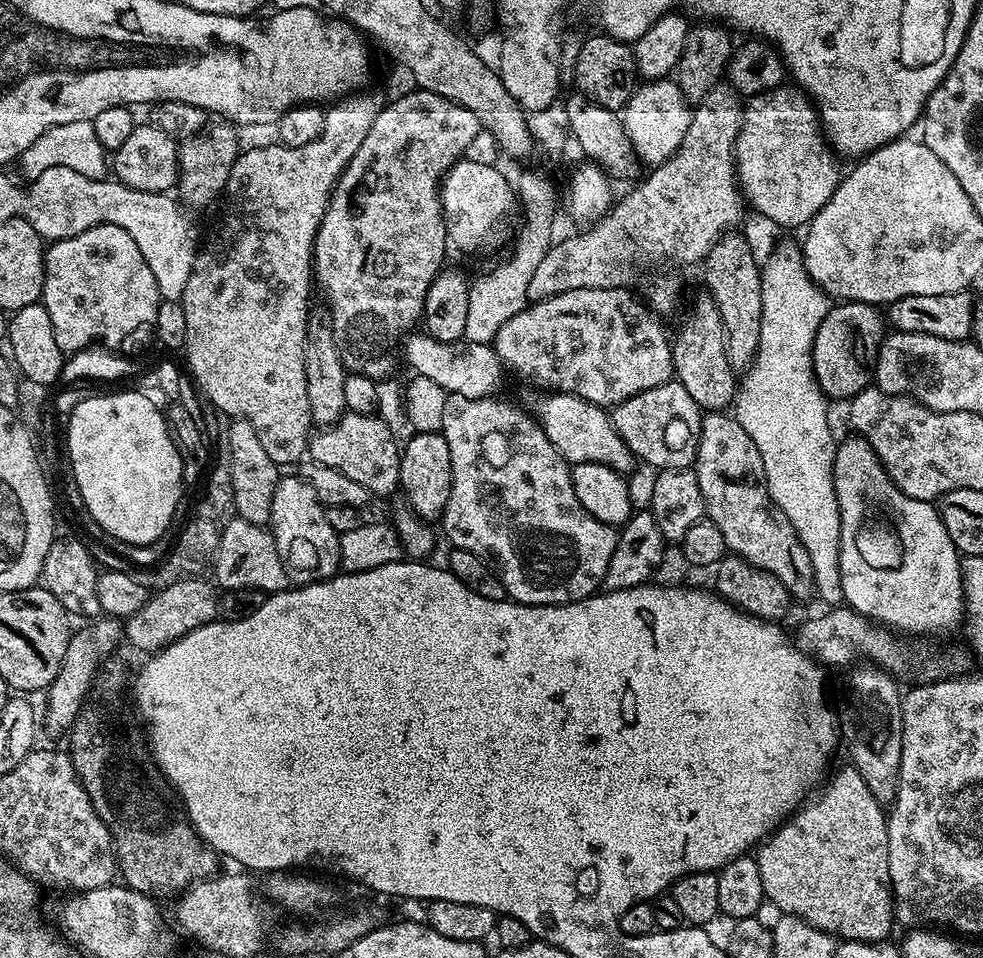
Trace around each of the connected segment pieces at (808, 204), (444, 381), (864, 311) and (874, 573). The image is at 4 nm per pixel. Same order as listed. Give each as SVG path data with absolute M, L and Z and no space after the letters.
M781 86L751 97L744 108L744 121L736 139L736 178L747 207L761 212L772 224L780 228L800 228L812 223L812 219L826 206L842 179L838 157L826 143L820 127L816 105L810 97L795 86Z
M427 334L416 335L409 335L402 344L403 363L405 360L413 368L416 376L425 376L430 378L430 382L438 382L438 386L442 386L445 393L471 400L481 400L487 396L495 397L499 393L496 391L499 390L504 376L506 377L506 369L491 343L443 344Z
M845 300L829 307L812 347L812 373L829 401L851 401L874 380L878 350L886 335L886 320L875 304Z
M855 434L849 437L837 443L832 467L836 501L840 507L838 592L843 603L900 634L954 631L966 620L962 556L956 551L954 542L950 542L950 534L946 534L939 507L931 500L910 498L910 494L903 492L888 477L888 471L870 442Z

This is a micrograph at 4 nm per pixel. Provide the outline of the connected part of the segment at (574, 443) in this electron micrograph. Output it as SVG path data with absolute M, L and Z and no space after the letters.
M553 391L551 394L544 394L537 402L534 415L546 438L550 438L556 451L569 465L598 462L610 466L615 472L625 474L631 473L632 467L637 467L636 457L628 449L626 442L622 442L618 430L614 430L611 415L601 405L592 404L570 392Z

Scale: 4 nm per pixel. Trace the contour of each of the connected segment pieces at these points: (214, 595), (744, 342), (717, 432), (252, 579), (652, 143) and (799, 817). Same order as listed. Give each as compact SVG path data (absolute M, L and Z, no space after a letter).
M203 575L188 576L165 588L157 588L147 602L123 621L127 643L132 643L143 654L155 654L198 626L206 626L220 616L220 596L211 579Z
M725 234L709 250L702 261L704 284L707 295L714 298L718 314L722 318L726 354L732 371L740 374L752 365L752 359L758 350L758 338L762 330L762 282L760 281L761 265L756 264L752 248L737 234Z
M722 411L704 416L694 471L698 490L702 490L707 519L722 530L728 552L749 560L763 572L774 574L793 597L813 595L810 554L806 554L806 546L802 546L794 526L790 526L790 518L786 518L772 501L764 477L762 454L758 446L754 446L750 434L742 430L735 415Z
M239 518L229 520L222 530L214 557L214 572L215 568L215 583L224 590L249 588L271 594L285 591L290 584L286 566L282 566L282 558L278 558L278 546L271 531L263 524L246 522Z
M665 78L641 83L622 109L624 129L630 138L632 149L648 166L665 164L676 153L678 146L682 146L686 130L690 130L693 109L690 104L688 108L683 90L674 81L675 79Z
M855 766L847 767L848 768L838 769L836 773L833 771L831 775L823 781L819 791L811 798L805 799L799 811L787 822L781 823L776 831L771 833L771 835L755 849L754 855L758 862L758 874L762 874L765 897L767 897L771 903L773 900L773 902L780 907L779 911L781 913L789 916L800 916L806 922L810 922L813 928L820 928L823 932L830 932L841 941L867 940L869 942L884 942L891 937L888 935L892 932L892 924L894 926L894 897L892 894L892 879L890 878L890 862L888 861L888 818L886 808L885 805L874 798L870 786L866 786L866 782L862 778L860 771L856 769Z

